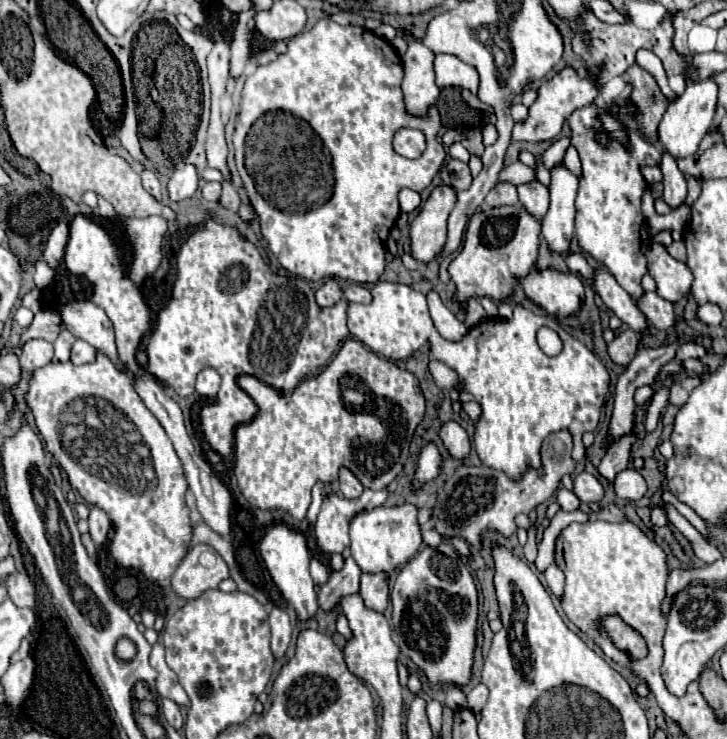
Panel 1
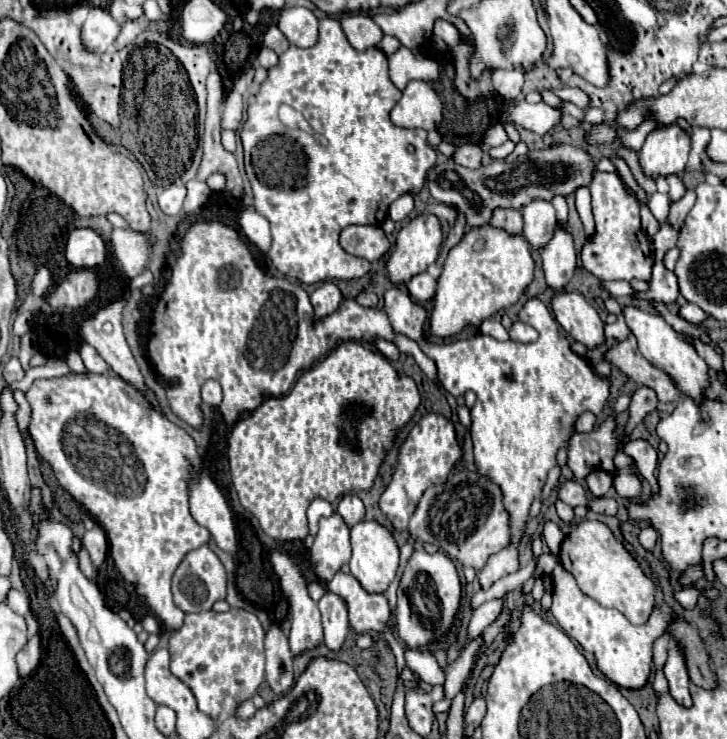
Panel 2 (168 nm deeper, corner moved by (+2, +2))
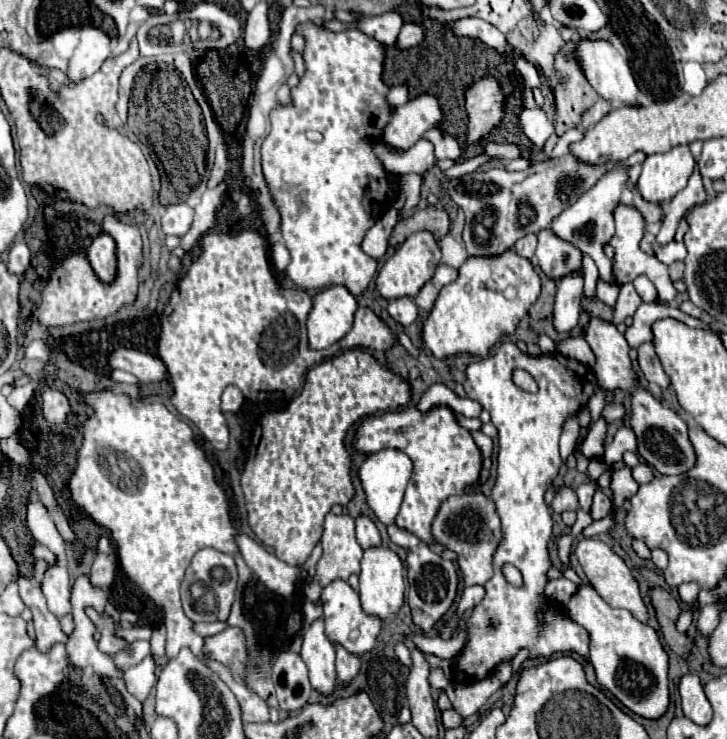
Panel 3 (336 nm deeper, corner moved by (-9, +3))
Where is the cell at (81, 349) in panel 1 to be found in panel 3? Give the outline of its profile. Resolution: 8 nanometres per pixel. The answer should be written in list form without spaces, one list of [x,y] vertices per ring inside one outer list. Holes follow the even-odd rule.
[[[115,349],[109,357],[109,365],[113,369],[129,371],[133,373],[141,383],[153,383],[161,381],[167,375],[167,367],[159,357],[153,357],[149,353],[141,353],[135,349]]]

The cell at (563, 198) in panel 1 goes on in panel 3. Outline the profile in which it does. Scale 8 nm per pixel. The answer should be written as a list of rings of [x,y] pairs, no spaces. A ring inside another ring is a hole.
[[[573,273],[563,281],[557,281],[557,297],[553,309],[553,327],[557,333],[569,333],[579,323],[583,297],[583,277]]]

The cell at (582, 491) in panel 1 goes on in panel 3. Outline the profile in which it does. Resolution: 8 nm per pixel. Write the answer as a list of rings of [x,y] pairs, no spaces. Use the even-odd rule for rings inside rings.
[[[563,487],[555,495],[555,499],[549,503],[549,509],[551,509],[551,513],[559,513],[559,515],[563,511],[577,511],[577,495],[575,495],[575,491],[569,489],[569,487]]]

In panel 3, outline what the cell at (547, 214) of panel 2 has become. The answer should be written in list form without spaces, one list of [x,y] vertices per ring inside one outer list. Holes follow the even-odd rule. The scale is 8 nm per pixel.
[[[551,229],[539,233],[537,265],[551,279],[559,281],[571,273],[583,273],[583,253],[559,237],[551,237]]]

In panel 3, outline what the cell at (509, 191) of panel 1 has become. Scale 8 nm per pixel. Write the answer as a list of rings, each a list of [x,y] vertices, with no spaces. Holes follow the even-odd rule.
[[[527,235],[527,237],[523,237],[523,239],[519,239],[515,243],[515,253],[531,261],[535,257],[535,247],[537,247],[537,237],[535,235]]]

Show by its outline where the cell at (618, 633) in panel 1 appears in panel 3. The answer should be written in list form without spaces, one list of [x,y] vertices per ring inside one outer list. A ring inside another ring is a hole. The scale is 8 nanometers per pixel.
[[[587,583],[565,603],[565,609],[567,615],[591,635],[591,663],[599,687],[609,691],[615,701],[643,719],[663,717],[669,707],[669,679],[667,653],[663,651],[657,631],[635,621],[629,611],[609,607]]]

